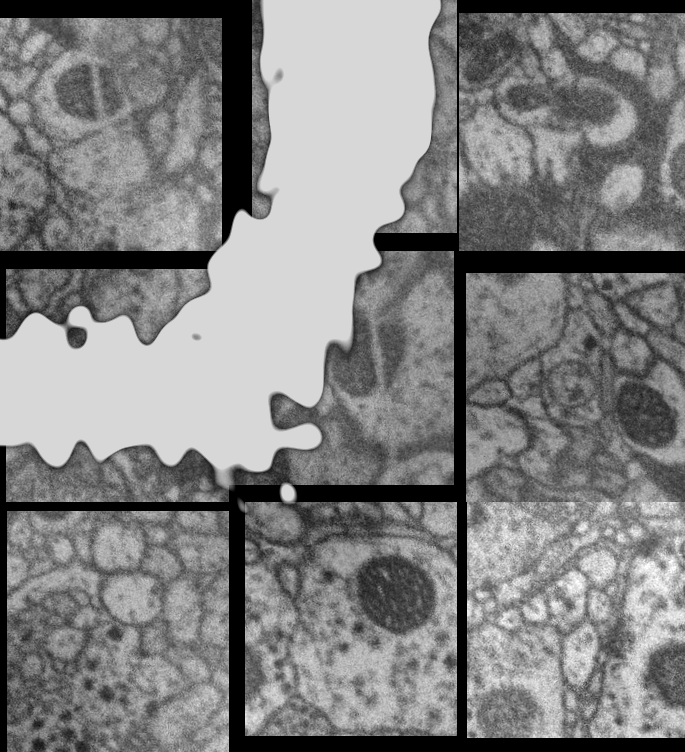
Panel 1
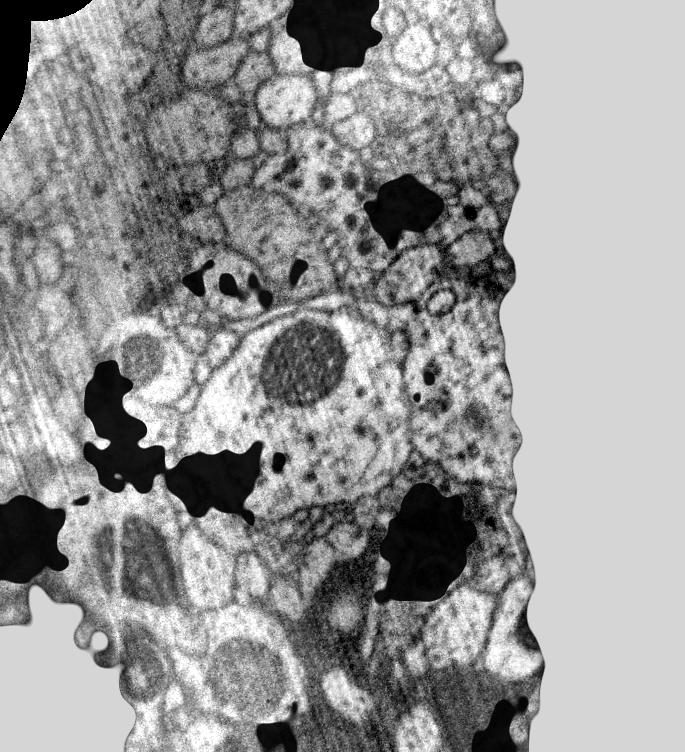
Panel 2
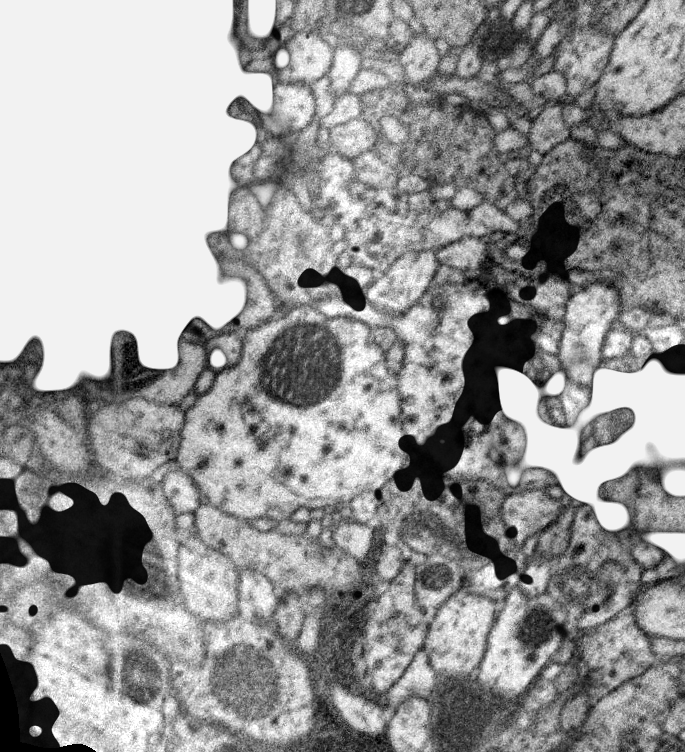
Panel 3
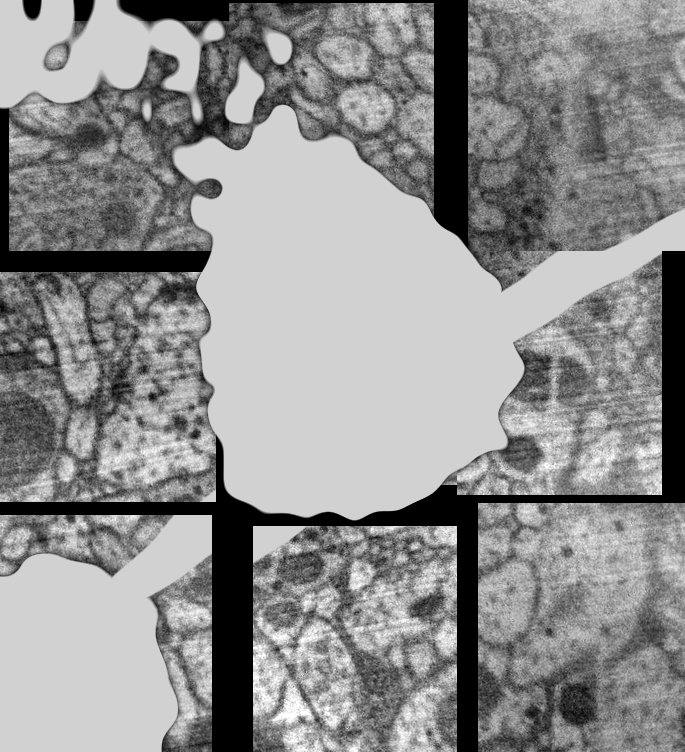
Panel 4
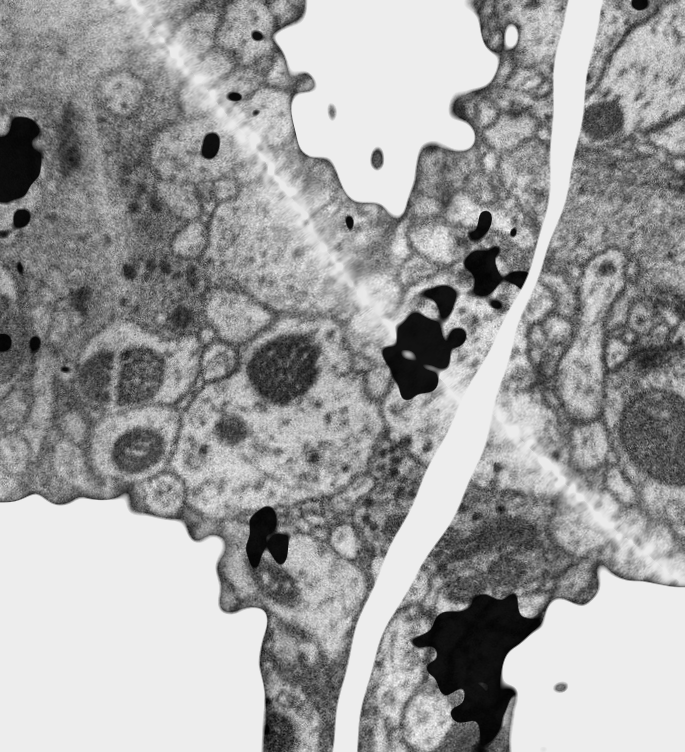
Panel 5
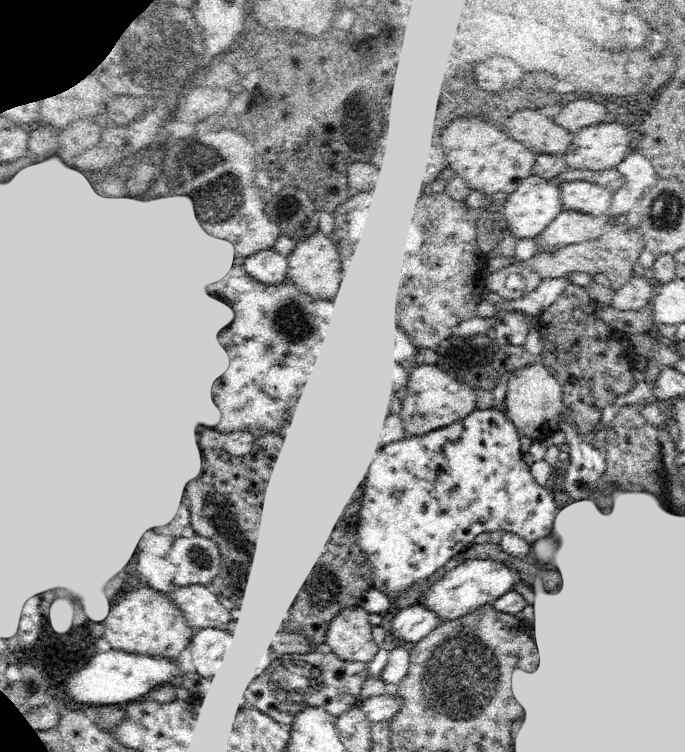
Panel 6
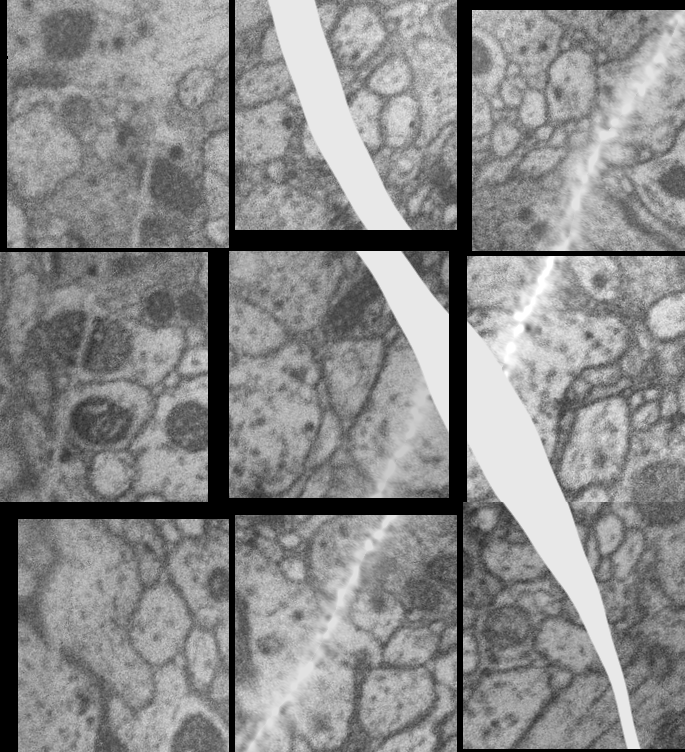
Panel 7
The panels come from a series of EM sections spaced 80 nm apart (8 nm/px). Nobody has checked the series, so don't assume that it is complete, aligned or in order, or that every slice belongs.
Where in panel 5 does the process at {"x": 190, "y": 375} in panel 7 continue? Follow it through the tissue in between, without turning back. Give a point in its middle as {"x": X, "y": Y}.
{"x": 220, "y": 360}

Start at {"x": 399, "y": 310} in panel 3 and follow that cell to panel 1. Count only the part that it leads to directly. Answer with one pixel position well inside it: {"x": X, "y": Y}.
{"x": 258, "y": 510}

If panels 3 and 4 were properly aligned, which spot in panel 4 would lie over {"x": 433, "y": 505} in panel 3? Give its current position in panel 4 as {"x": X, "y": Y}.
{"x": 289, "y": 550}

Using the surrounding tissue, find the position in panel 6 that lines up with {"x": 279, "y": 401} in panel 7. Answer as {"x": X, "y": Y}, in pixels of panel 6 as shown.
{"x": 279, "y": 351}

